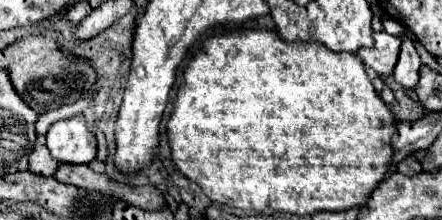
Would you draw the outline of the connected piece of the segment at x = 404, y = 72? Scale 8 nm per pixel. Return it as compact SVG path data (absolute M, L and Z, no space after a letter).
M404 38L402 40L402 50L400 50L400 58L398 64L394 68L394 80L398 84L402 84L404 88L416 88L418 86L418 70L420 70L420 56L412 44L412 40Z

